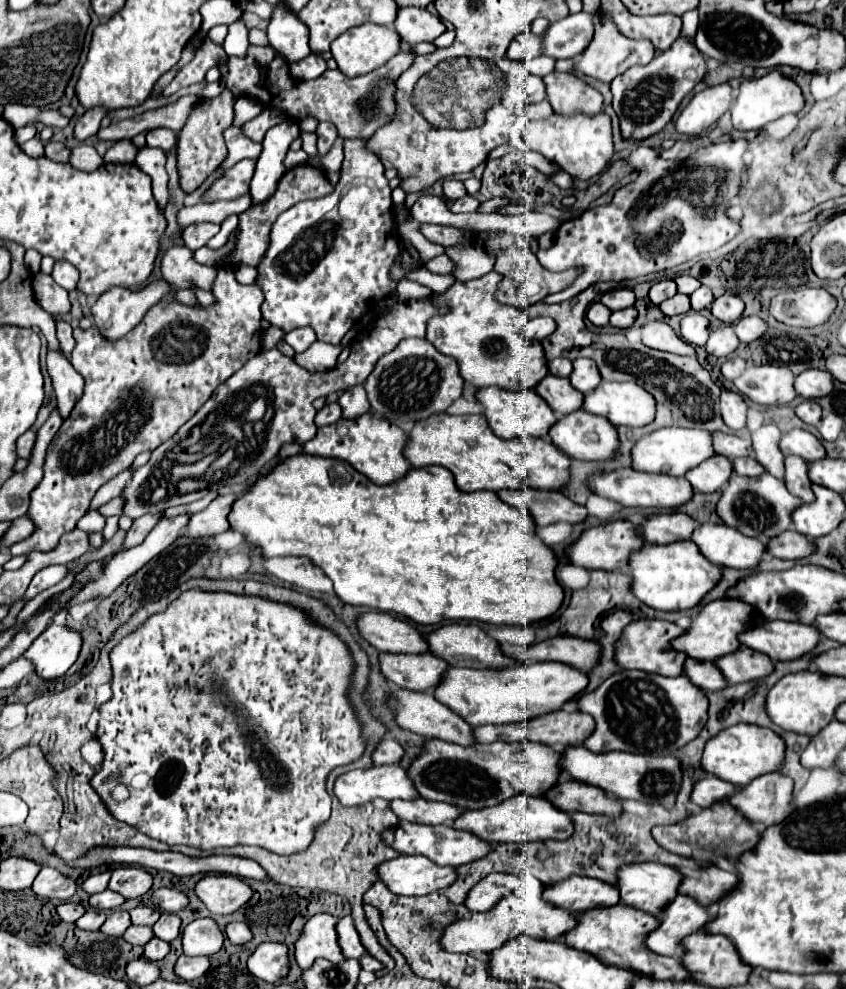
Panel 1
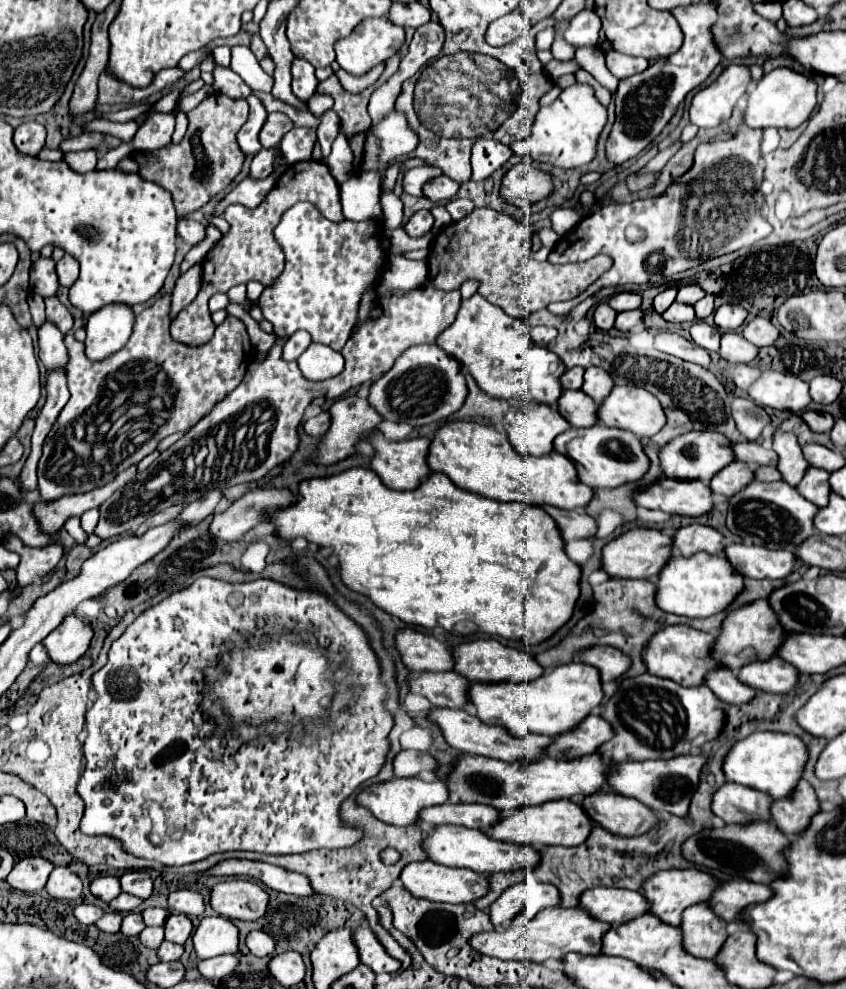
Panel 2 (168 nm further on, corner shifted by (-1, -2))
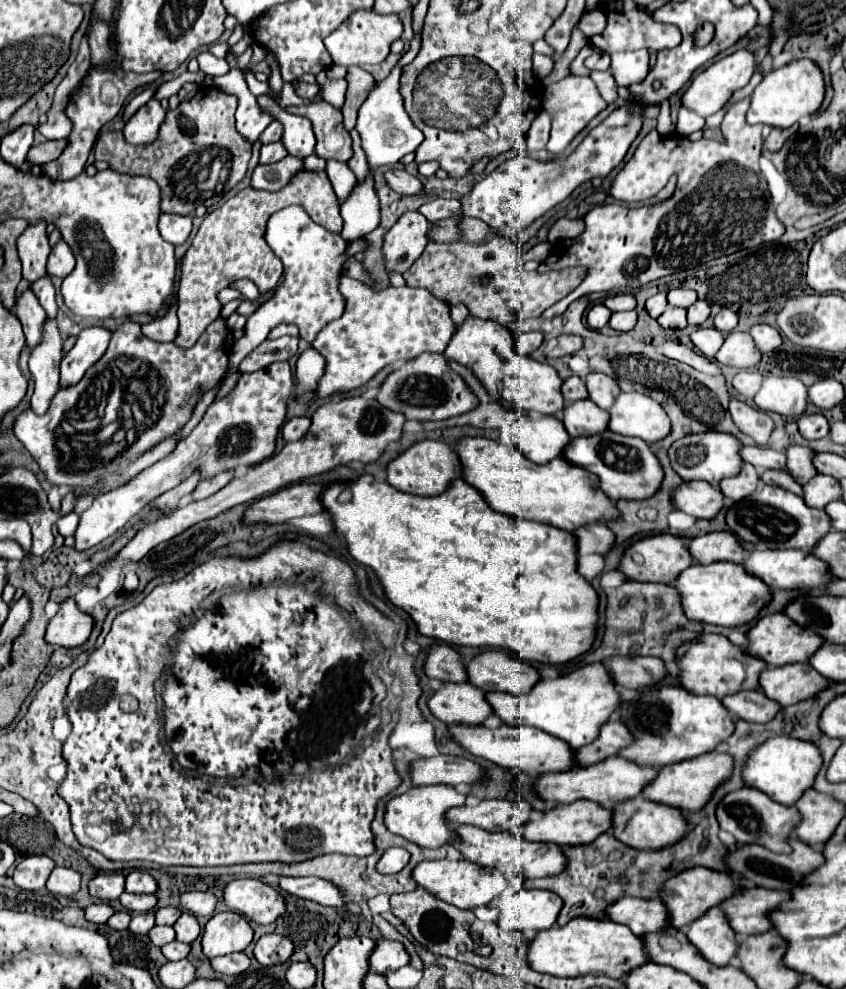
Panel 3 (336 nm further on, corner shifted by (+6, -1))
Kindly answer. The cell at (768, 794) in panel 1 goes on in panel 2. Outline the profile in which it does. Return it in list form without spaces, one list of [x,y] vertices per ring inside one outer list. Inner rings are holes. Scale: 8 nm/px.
[[[800,780],[790,796],[772,800],[770,804],[770,820],[786,836],[804,830],[810,824],[812,814],[816,812],[818,812],[818,798],[806,780]]]

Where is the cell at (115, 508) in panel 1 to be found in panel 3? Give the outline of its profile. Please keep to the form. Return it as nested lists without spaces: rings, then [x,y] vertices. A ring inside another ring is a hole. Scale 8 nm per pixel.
[[[71,513],[71,515],[65,515],[65,517],[61,517],[57,521],[57,531],[59,531],[59,535],[69,537],[69,535],[75,533],[77,525],[79,525],[79,515],[77,513]]]

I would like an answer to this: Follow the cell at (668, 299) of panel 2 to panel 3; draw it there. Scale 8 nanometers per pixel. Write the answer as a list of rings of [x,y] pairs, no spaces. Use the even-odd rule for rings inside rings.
[[[657,293],[651,299],[647,299],[647,311],[653,319],[657,319],[665,311],[665,307],[667,307],[667,295],[665,293]]]

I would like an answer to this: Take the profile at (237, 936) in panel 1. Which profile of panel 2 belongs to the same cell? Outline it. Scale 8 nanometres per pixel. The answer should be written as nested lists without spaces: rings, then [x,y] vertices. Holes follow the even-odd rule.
[[[252,930],[246,936],[246,946],[254,956],[270,956],[274,952],[274,940],[260,930]]]

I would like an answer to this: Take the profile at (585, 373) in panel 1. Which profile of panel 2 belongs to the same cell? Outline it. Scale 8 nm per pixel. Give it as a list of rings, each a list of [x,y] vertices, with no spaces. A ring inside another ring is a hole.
[[[596,366],[586,368],[582,390],[584,390],[594,402],[602,402],[602,400],[610,394],[612,386],[614,386],[614,382],[612,382],[612,378],[608,376],[606,370],[596,368]]]

